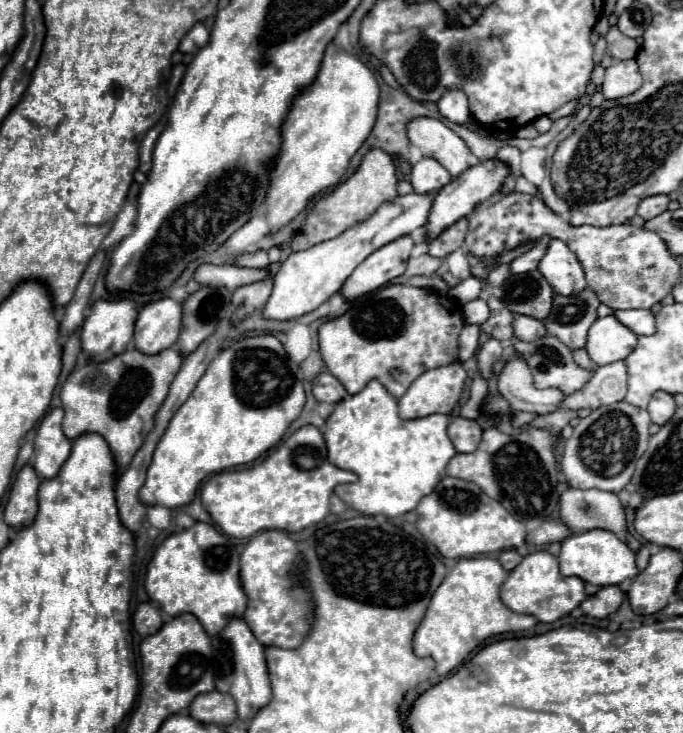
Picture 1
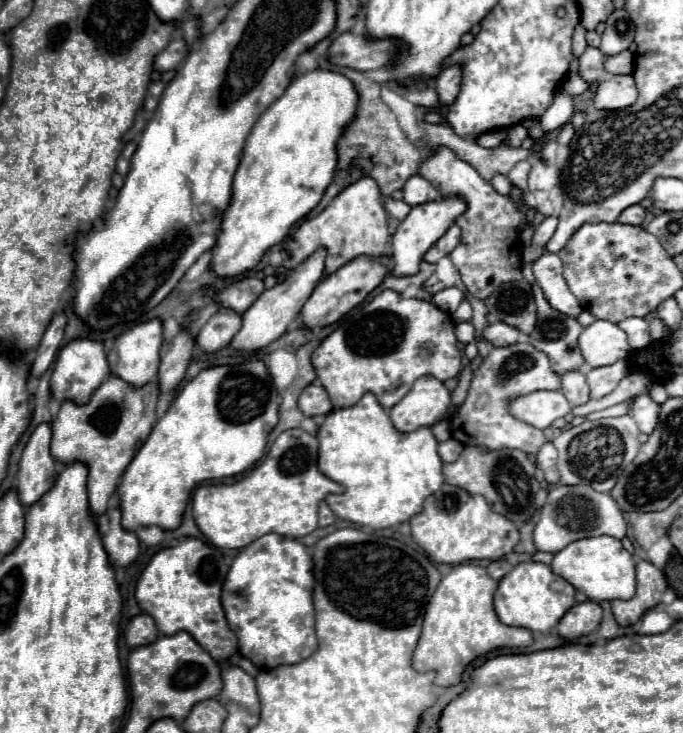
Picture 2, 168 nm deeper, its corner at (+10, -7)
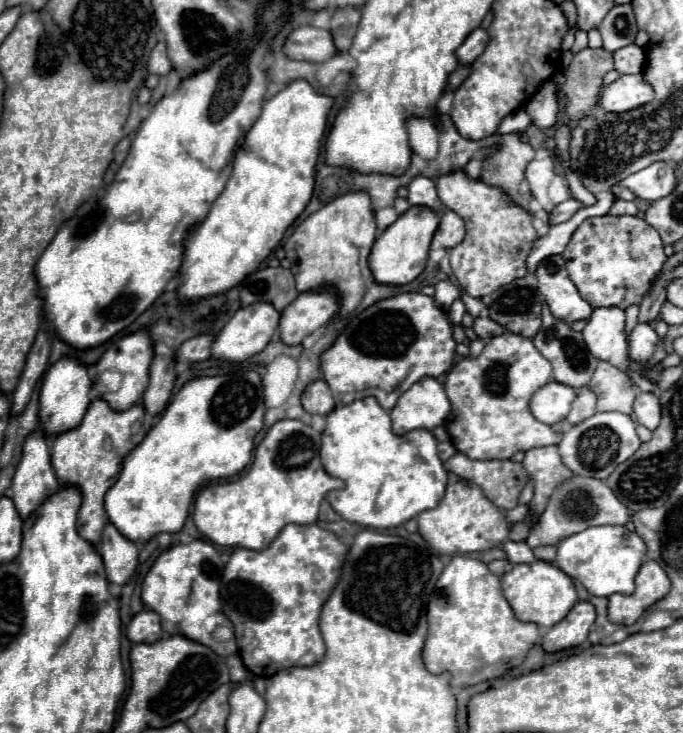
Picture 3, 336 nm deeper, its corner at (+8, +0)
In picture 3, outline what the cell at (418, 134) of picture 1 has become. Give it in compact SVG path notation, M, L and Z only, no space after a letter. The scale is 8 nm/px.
M465 170L441 174L435 180L435 186L441 202L459 214L467 228L465 240L449 250L451 270L463 290L469 296L483 298L495 292L499 286L523 278L527 274L525 260L533 248L533 242L537 240L531 214L513 202L507 192L481 180L471 180Z

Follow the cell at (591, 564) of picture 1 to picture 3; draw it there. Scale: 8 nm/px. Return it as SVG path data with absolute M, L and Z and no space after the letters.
M593 526L593 528L587 528L583 532L573 534L573 536L565 538L563 542L559 542L555 564L565 574L569 574L573 580L579 580L591 596L611 596L615 592L631 594L635 590L635 584L633 584L635 574L645 560L645 550L647 550L645 542L635 532L629 532L625 526Z

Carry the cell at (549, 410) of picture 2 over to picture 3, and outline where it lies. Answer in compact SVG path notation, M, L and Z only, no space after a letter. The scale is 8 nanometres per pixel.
M551 380L533 394L529 408L539 422L555 424L567 418L573 400L575 400L575 390L571 386L563 386L561 382Z

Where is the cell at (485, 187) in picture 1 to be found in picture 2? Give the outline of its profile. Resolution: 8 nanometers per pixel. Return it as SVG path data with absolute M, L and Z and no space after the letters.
M459 197L453 199L441 199L441 201L431 201L431 203L423 203L411 209L411 213L401 221L401 225L397 227L395 235L391 237L391 275L395 277L409 277L415 275L419 271L419 263L423 261L423 255L427 253L427 249L441 237L445 235L445 231L455 223L455 219L465 211L465 203Z

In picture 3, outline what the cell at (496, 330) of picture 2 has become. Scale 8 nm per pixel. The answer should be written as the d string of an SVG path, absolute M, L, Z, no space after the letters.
M475 318L473 330L477 332L477 336L481 340L489 340L489 338L501 336L505 332L505 328L501 324L497 324L495 320L491 320L491 318Z

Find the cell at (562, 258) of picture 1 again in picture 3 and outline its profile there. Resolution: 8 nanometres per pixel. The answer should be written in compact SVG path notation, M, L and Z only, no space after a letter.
M561 256L545 258L537 266L535 276L539 282L537 288L545 296L551 314L563 318L565 322L587 320L591 316L593 308L579 296L575 284L565 270L565 262Z

